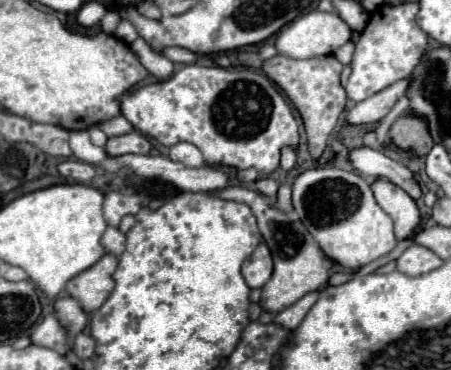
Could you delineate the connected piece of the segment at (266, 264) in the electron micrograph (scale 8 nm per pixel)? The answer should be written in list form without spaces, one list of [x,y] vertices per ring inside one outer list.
[[[260,243],[254,249],[252,257],[246,259],[246,263],[242,265],[242,277],[250,289],[264,287],[266,281],[270,279],[272,271],[274,271],[272,255],[270,255],[270,249],[266,247],[266,243]]]

